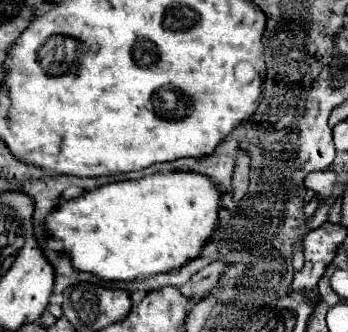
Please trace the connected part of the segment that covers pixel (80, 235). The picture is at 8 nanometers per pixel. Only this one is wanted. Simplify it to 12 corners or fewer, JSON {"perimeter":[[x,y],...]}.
{"perimeter":[[201,173],[117,181],[45,219],[75,269],[133,281],[215,231]]}

